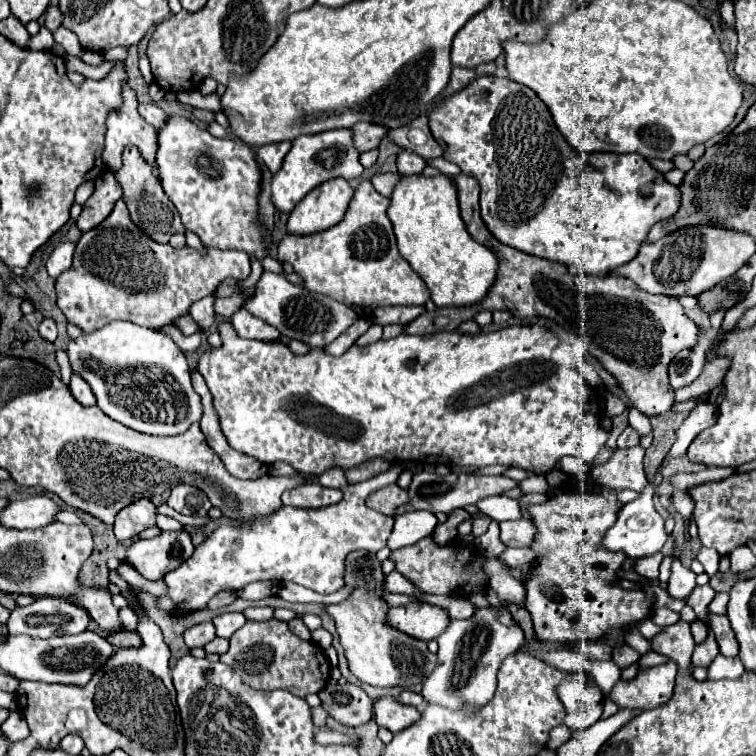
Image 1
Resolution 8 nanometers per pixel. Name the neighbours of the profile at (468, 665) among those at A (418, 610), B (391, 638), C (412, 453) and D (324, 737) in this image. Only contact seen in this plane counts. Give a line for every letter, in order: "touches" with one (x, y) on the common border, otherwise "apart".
A: touches (444, 630)
B: touches (433, 668)
C: apart
D: apart

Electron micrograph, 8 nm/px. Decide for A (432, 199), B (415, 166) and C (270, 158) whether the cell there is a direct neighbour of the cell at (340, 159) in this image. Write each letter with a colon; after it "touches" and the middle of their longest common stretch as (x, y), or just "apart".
A: apart
B: apart
C: touches (284, 158)

